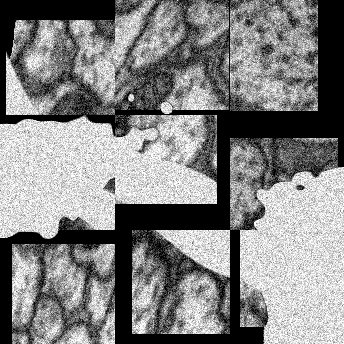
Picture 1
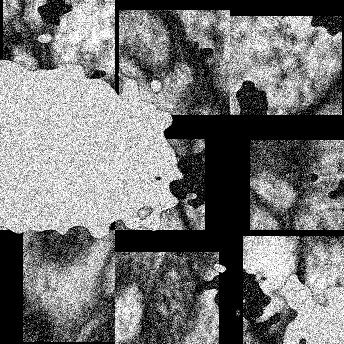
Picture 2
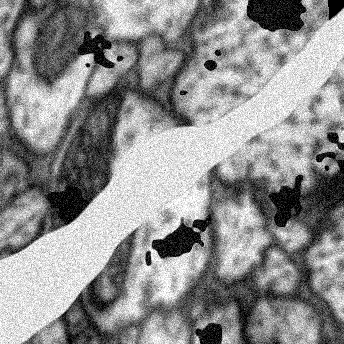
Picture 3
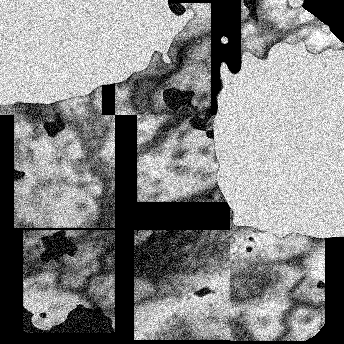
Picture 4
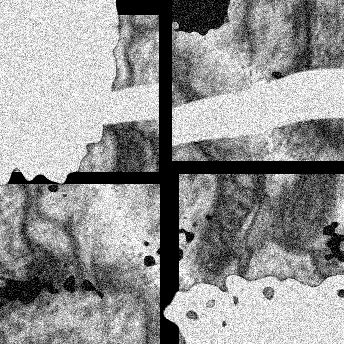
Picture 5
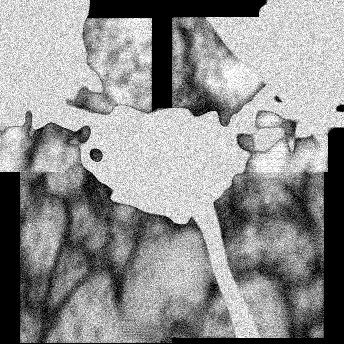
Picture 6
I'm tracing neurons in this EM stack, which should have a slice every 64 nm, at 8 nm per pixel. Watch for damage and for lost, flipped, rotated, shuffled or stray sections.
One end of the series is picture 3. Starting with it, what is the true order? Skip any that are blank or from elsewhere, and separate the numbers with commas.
3, 4, 2, 6, 1, 5

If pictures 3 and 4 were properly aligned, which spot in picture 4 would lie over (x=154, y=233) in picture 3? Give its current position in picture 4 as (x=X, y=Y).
(x=205, y=166)

